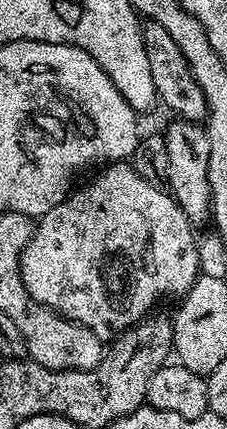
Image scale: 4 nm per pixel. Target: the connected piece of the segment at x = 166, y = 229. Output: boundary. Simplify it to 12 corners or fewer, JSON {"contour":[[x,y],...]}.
{"contour":[[123,161],[38,216],[29,297],[90,331],[201,274],[196,228]]}

